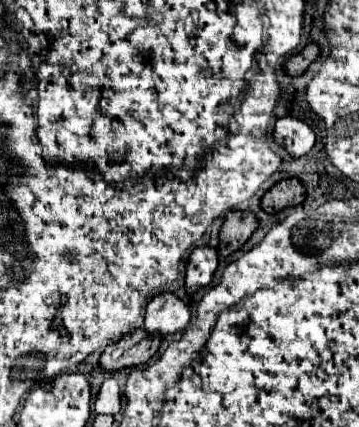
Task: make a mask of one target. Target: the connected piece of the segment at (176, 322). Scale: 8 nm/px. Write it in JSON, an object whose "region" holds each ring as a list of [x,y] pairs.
{"region":[[[170,292],[158,294],[148,304],[144,330],[148,334],[160,334],[162,338],[168,334],[176,334],[186,328],[182,326],[182,316],[188,316],[188,322],[190,322],[190,310],[180,298],[176,298]]]}

